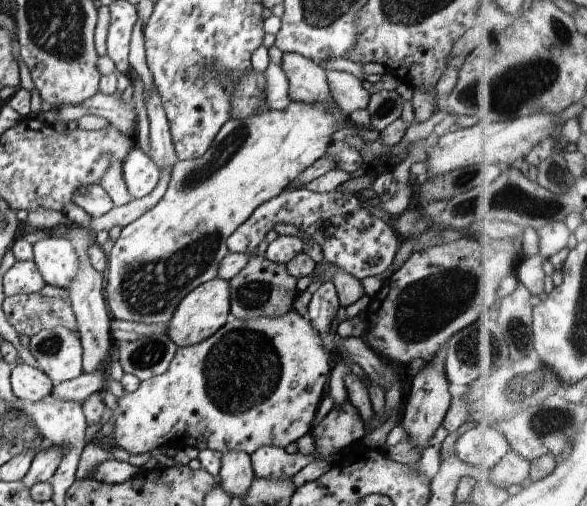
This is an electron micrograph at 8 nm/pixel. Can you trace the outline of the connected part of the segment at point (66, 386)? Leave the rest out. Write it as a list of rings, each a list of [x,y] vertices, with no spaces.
[[[111,348],[108,361],[101,364],[101,368],[97,372],[91,372],[91,374],[82,373],[71,381],[65,381],[53,386],[51,398],[83,403],[83,400],[89,398],[91,394],[95,394],[95,392],[103,393],[110,373],[111,362],[117,358],[120,358],[120,348]]]

